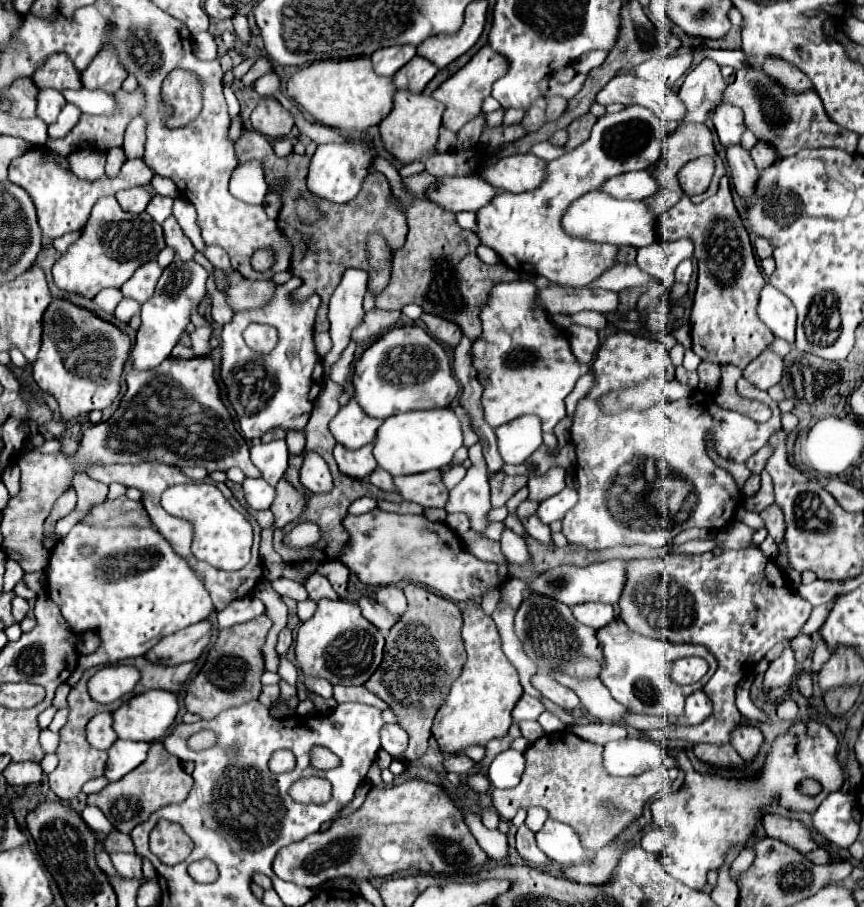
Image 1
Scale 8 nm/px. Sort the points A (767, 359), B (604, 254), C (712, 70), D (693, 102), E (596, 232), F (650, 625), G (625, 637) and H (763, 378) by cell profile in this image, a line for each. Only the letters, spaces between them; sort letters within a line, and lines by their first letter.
A H
B
C D
E
F
G

